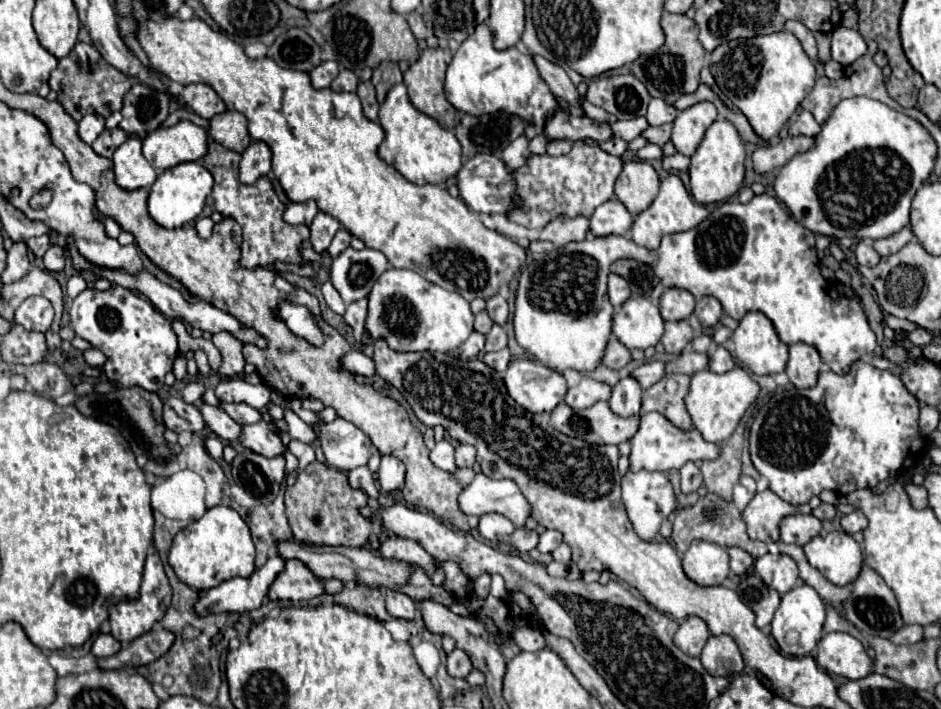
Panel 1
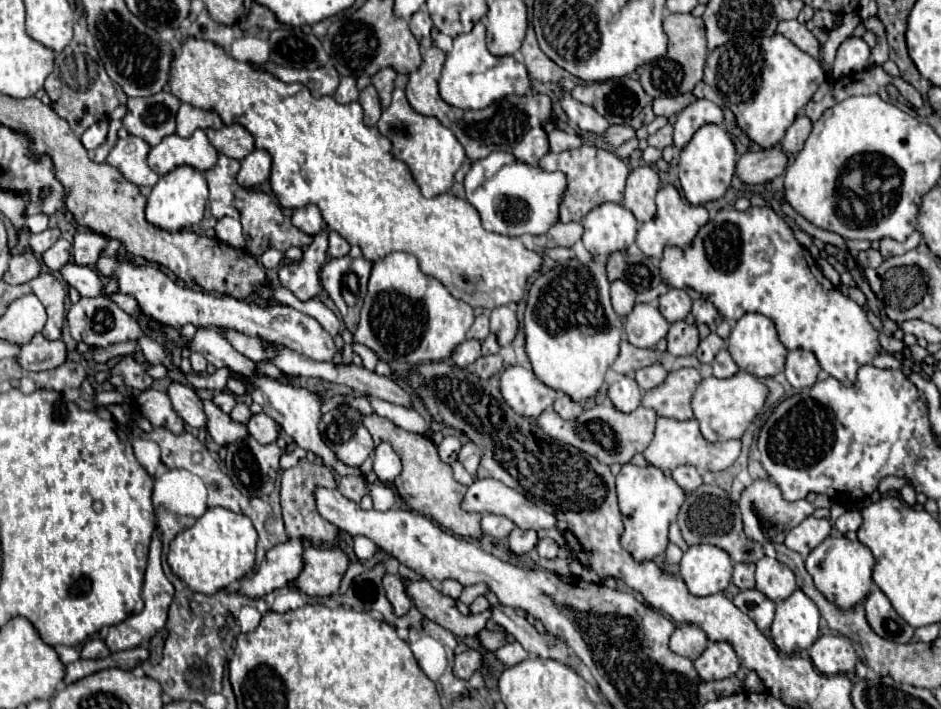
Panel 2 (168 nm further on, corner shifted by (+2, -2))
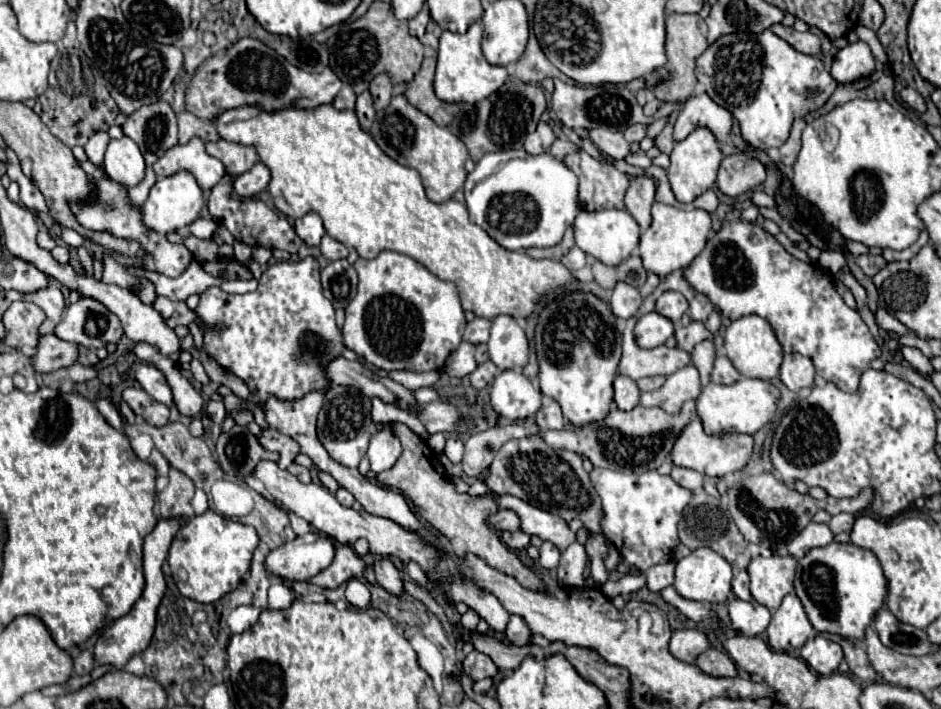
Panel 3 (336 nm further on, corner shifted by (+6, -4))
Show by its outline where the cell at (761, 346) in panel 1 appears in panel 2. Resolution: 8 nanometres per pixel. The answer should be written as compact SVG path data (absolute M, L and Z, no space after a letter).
M745 314L741 320L737 320L735 328L727 338L727 350L737 366L745 368L749 374L757 378L769 378L781 374L787 358L787 348L779 342L773 322L763 314Z

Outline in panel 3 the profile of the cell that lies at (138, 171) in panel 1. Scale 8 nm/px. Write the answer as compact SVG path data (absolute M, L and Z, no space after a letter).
M123 136L109 142L105 152L105 172L111 180L125 186L135 186L145 178L143 154L131 138Z

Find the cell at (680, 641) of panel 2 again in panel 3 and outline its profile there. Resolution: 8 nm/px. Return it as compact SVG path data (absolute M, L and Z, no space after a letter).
M685 628L685 630L675 630L671 636L669 652L687 664L693 664L701 652L709 648L709 640L701 630L695 628Z

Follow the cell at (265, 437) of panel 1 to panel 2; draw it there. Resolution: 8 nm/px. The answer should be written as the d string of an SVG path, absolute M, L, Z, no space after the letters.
M205 400L205 414L207 414L207 432L219 446L227 446L229 442L241 442L247 438L247 426L233 422L221 408L217 408L211 400Z

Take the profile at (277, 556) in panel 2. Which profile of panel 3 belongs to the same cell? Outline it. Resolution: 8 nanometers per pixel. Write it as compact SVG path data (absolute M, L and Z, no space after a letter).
M309 532L275 548L267 556L265 564L275 576L287 580L311 580L333 562L333 556L335 542L325 534Z

